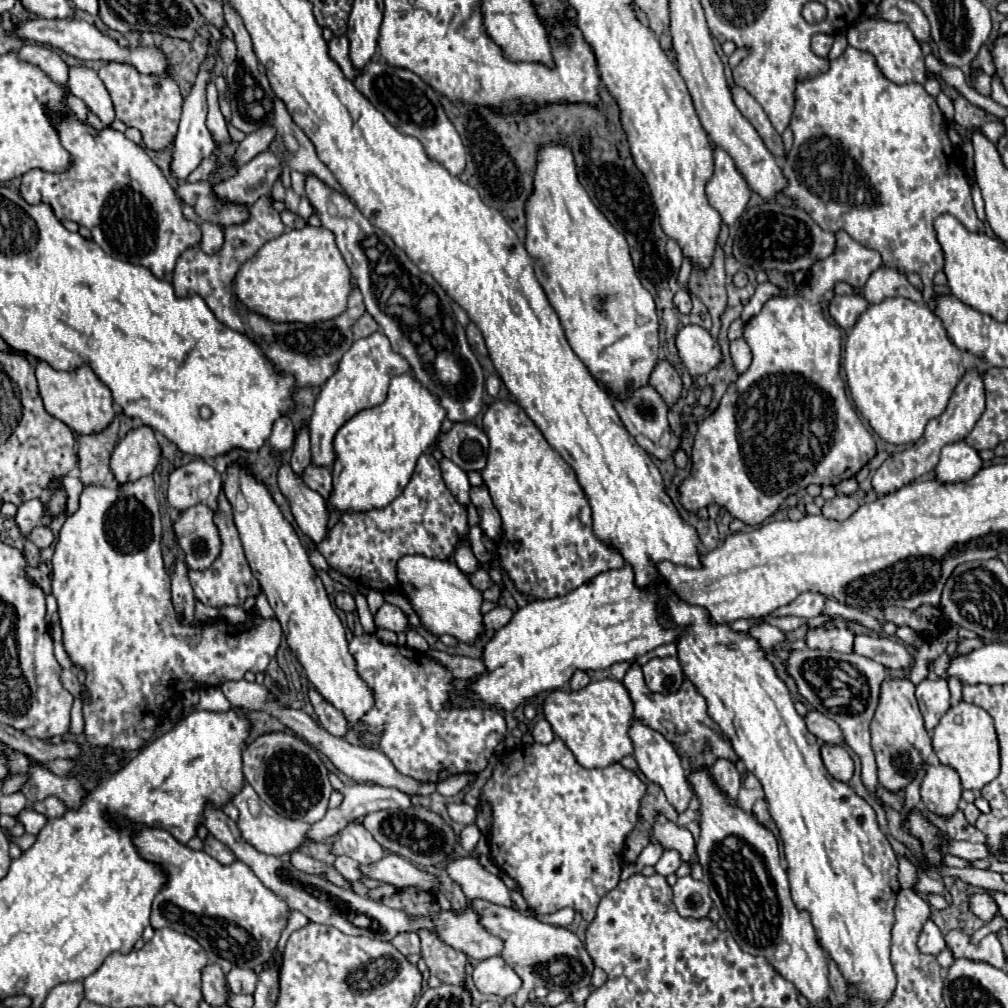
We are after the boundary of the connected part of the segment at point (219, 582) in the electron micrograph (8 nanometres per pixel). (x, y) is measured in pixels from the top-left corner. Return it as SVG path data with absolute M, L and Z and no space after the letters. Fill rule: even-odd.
M220 492L220 496L218 496L218 508L214 512L214 522L216 522L216 528L218 528L220 540L222 540L220 556L214 560L214 564L210 568L200 570L200 572L190 572L190 582L192 582L192 588L194 588L194 596L196 596L196 600L200 600L202 604L212 606L212 608L242 606L248 596L258 594L260 584L258 584L256 576L252 574L250 566L246 562L242 542L238 538L238 530L236 530L234 520L232 520L232 506L230 506L224 492Z

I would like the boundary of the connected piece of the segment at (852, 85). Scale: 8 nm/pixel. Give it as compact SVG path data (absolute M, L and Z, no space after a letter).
M848 46L840 58L830 60L830 68L826 72L798 80L794 98L796 102L790 120L794 144L782 166L782 174L788 182L782 188L782 194L808 212L820 228L830 232L844 230L866 248L878 250L884 266L898 268L902 274L920 274L924 282L924 302L934 310L938 302L934 298L932 278L944 264L944 256L932 228L934 218L940 214L952 214L968 230L974 232L978 228L976 232L984 232L984 222L980 218L976 222L976 210L962 170L960 152L952 148L948 140L946 120L944 114L940 114L936 100L922 84L898 86L890 82L884 78L870 52L862 52L852 46Z

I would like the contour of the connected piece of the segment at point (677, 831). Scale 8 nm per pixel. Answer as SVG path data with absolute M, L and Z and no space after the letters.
M660 814L652 826L652 838L662 844L662 848L672 848L678 850L682 860L691 862L692 877L701 880L704 871L697 860L696 850L694 850L694 838L686 828L678 828L674 822L670 822L664 814Z

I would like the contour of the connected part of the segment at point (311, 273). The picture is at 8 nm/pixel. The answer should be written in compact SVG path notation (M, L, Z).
M306 226L266 242L252 260L244 262L234 278L240 304L272 322L314 324L340 316L350 294L350 268L344 264L334 234Z

